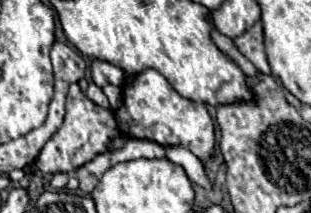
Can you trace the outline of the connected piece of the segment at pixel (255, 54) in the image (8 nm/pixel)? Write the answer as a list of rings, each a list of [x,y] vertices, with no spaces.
[[[256,22],[252,28],[248,28],[242,36],[238,36],[238,38],[234,40],[234,44],[238,46],[238,50],[240,50],[262,74],[270,74],[270,66],[268,66],[266,52],[264,52],[262,22]]]

